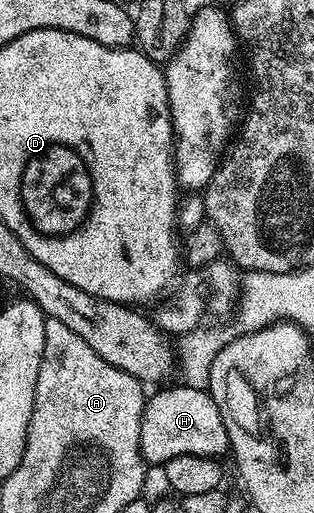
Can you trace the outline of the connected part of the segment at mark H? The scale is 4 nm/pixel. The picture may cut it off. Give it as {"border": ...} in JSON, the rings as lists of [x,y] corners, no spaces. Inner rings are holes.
{"border":[[[178,383],[174,389],[164,389],[168,387],[159,388],[156,394],[149,396],[144,402],[144,422],[142,423],[142,435],[140,436],[140,451],[144,454],[145,462],[149,466],[156,465],[162,467],[170,459],[174,459],[178,455],[198,455],[199,457],[215,457],[217,459],[223,458],[223,453],[229,452],[230,446],[228,444],[228,432],[226,431],[226,423],[222,423],[222,411],[218,411],[218,403],[214,403],[212,394],[207,389],[195,389],[189,385]]]}

